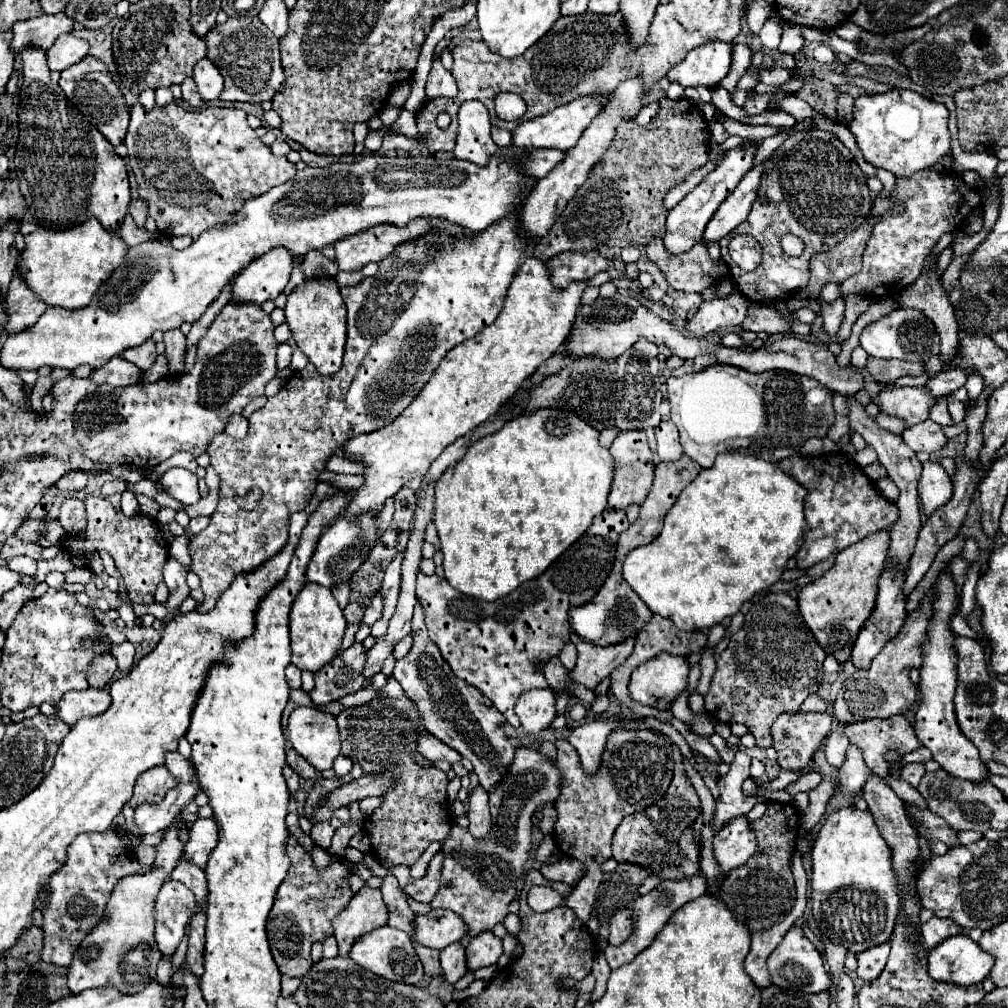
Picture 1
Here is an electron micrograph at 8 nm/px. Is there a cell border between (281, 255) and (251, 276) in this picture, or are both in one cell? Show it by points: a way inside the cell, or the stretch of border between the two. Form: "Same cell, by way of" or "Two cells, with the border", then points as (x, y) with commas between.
Same cell, by way of (268, 270)

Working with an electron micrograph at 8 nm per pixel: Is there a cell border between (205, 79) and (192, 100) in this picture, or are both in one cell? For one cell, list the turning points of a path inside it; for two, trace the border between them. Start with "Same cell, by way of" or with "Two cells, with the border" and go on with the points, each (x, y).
Two cells, with the border (192, 77), (195, 81), (195, 84), (197, 85), (201, 98), (206, 102)

